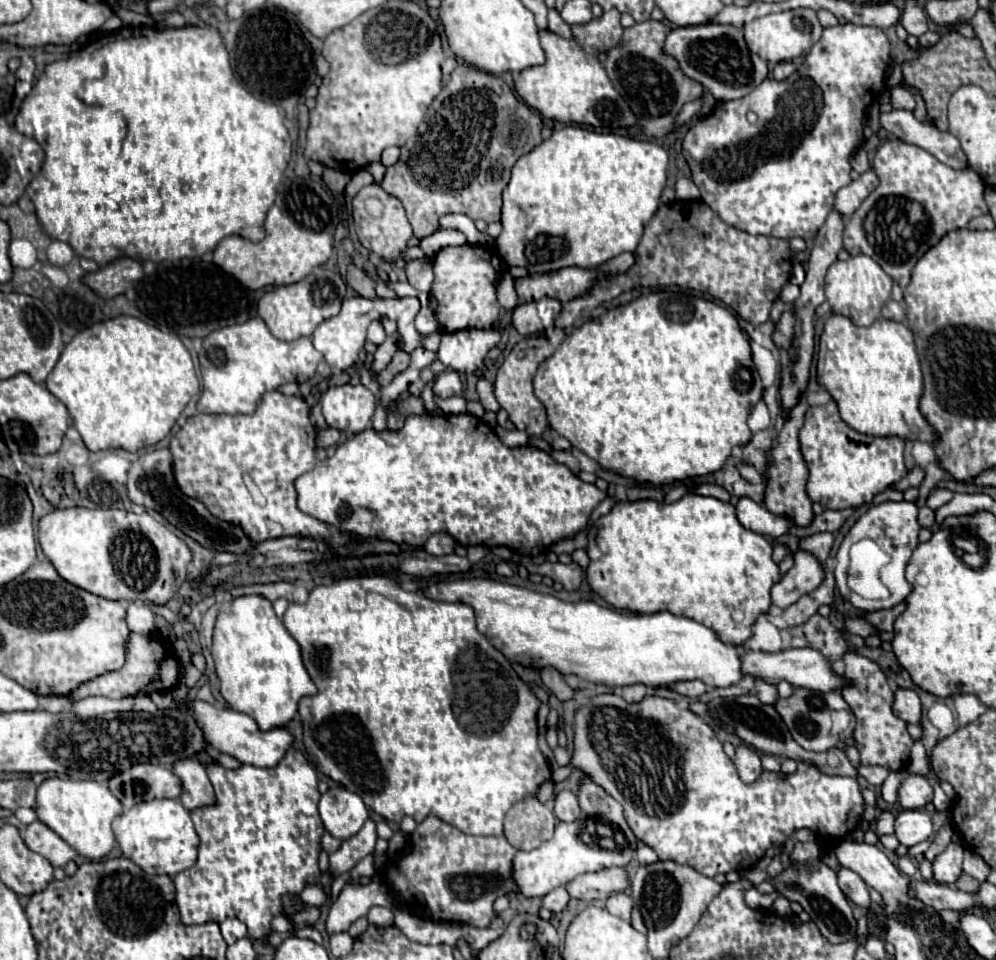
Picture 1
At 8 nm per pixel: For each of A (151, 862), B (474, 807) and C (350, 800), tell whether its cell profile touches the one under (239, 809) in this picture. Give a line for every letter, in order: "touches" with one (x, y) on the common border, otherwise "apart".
A: touches (198, 846)
B: touches (312, 763)
C: touches (319, 813)

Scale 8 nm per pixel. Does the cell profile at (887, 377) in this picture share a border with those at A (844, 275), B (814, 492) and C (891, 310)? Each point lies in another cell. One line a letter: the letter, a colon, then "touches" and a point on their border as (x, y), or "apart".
A: touches (853, 321)
B: touches (857, 430)
C: touches (893, 320)

